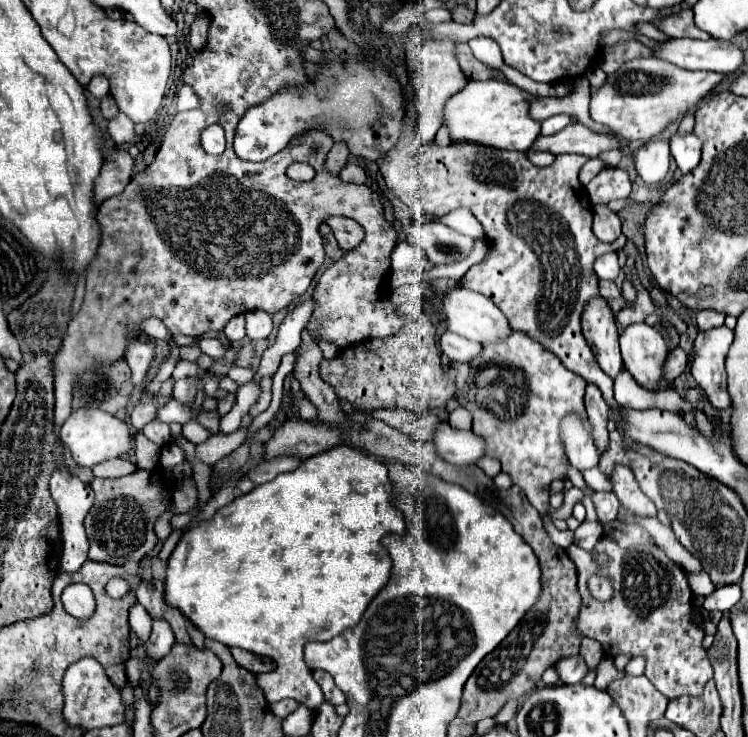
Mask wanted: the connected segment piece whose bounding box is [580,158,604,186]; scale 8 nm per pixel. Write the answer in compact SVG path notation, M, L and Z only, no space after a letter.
M598 158L588 160L588 162L582 166L582 170L580 170L580 182L586 186L586 184L602 170L602 166L604 166L604 162L598 160Z

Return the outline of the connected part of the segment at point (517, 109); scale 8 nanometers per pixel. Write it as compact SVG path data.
M470 80L458 94L450 96L444 104L442 126L450 132L452 144L482 144L498 150L528 150L540 134L540 122L528 116L528 98L524 90L500 80Z

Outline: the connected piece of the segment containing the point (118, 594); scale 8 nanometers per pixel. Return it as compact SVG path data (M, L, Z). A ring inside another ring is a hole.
M112 578L106 585L106 591L112 598L121 598L128 592L128 584L122 578Z

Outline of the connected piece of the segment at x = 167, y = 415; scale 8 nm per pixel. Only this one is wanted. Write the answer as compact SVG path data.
M170 400L166 406L162 406L157 411L157 420L162 420L166 424L171 424L176 420L178 424L186 424L194 418L192 410L184 404L180 404L178 400Z

